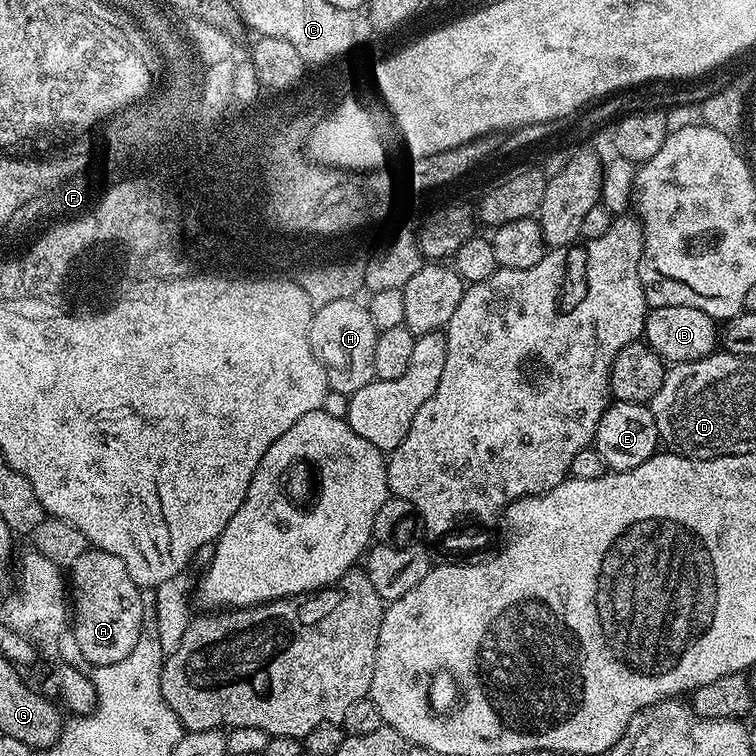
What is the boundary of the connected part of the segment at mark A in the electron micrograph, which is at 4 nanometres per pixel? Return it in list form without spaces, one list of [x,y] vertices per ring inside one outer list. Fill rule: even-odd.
[[[89,548],[68,569],[72,594],[72,631],[79,654],[89,667],[122,662],[141,636],[142,590],[120,558]]]

